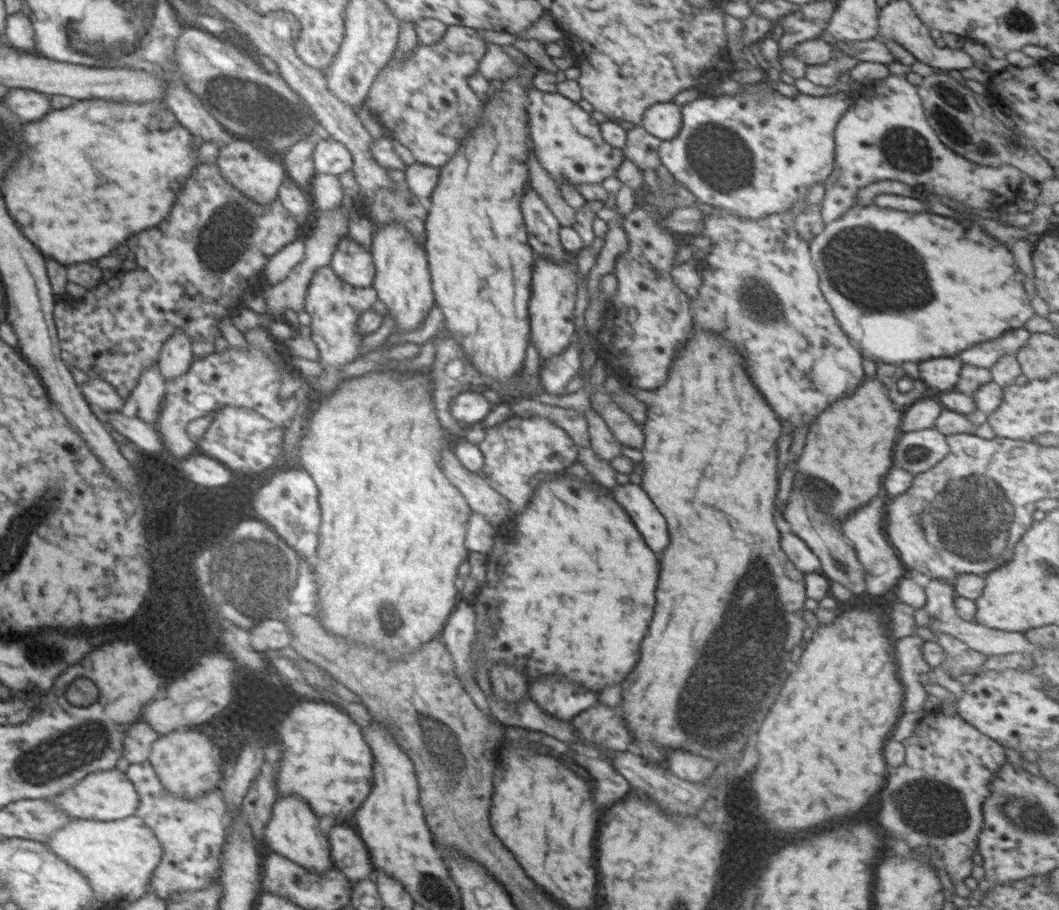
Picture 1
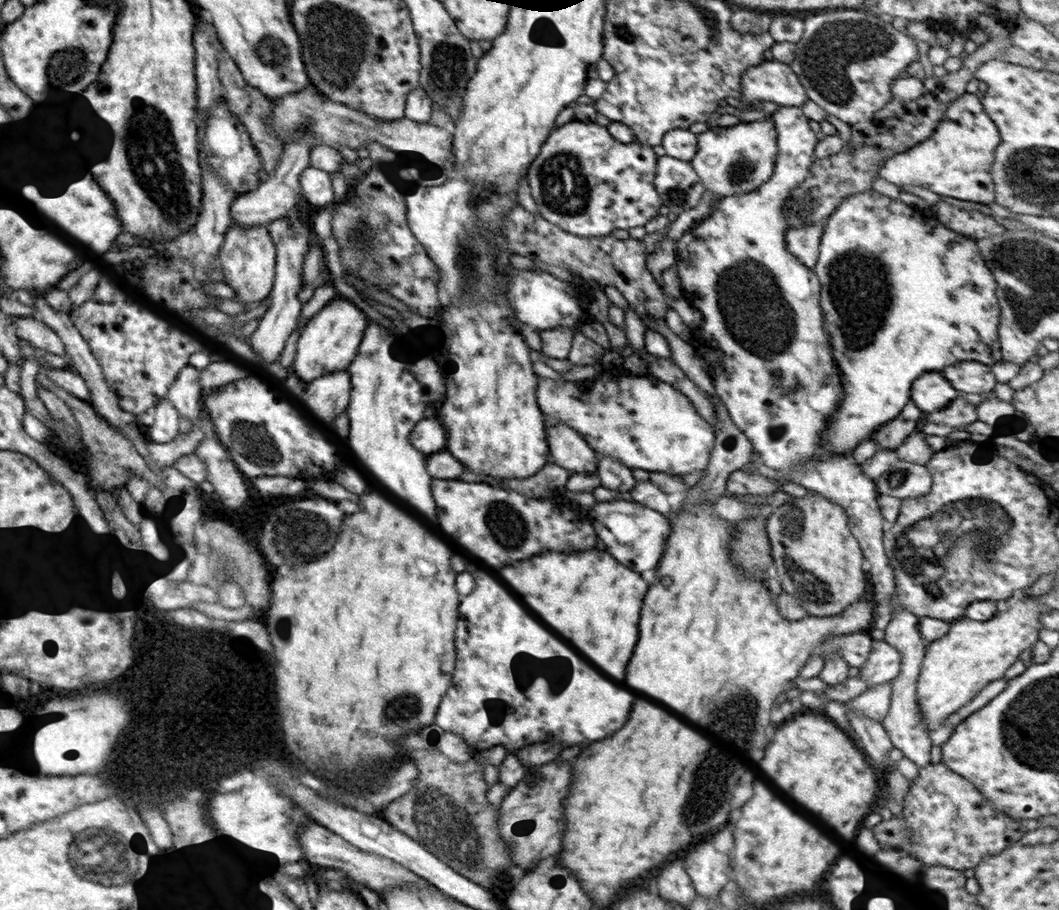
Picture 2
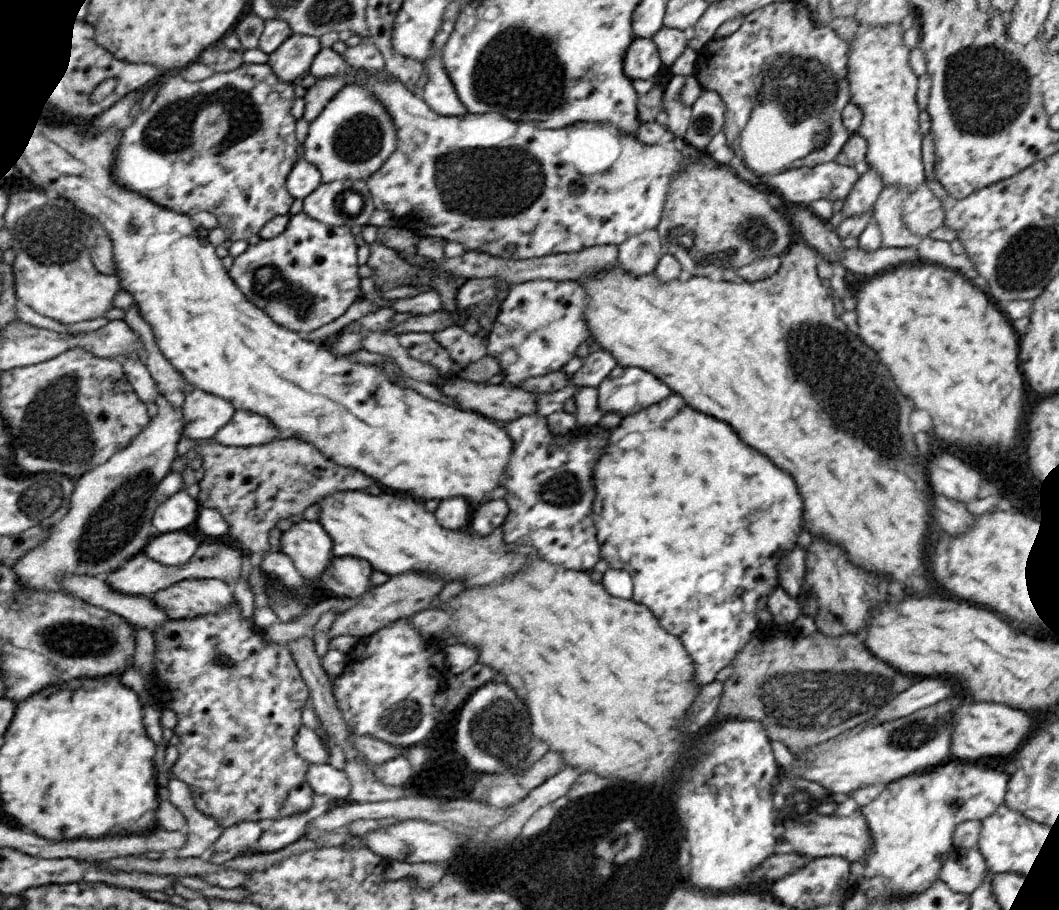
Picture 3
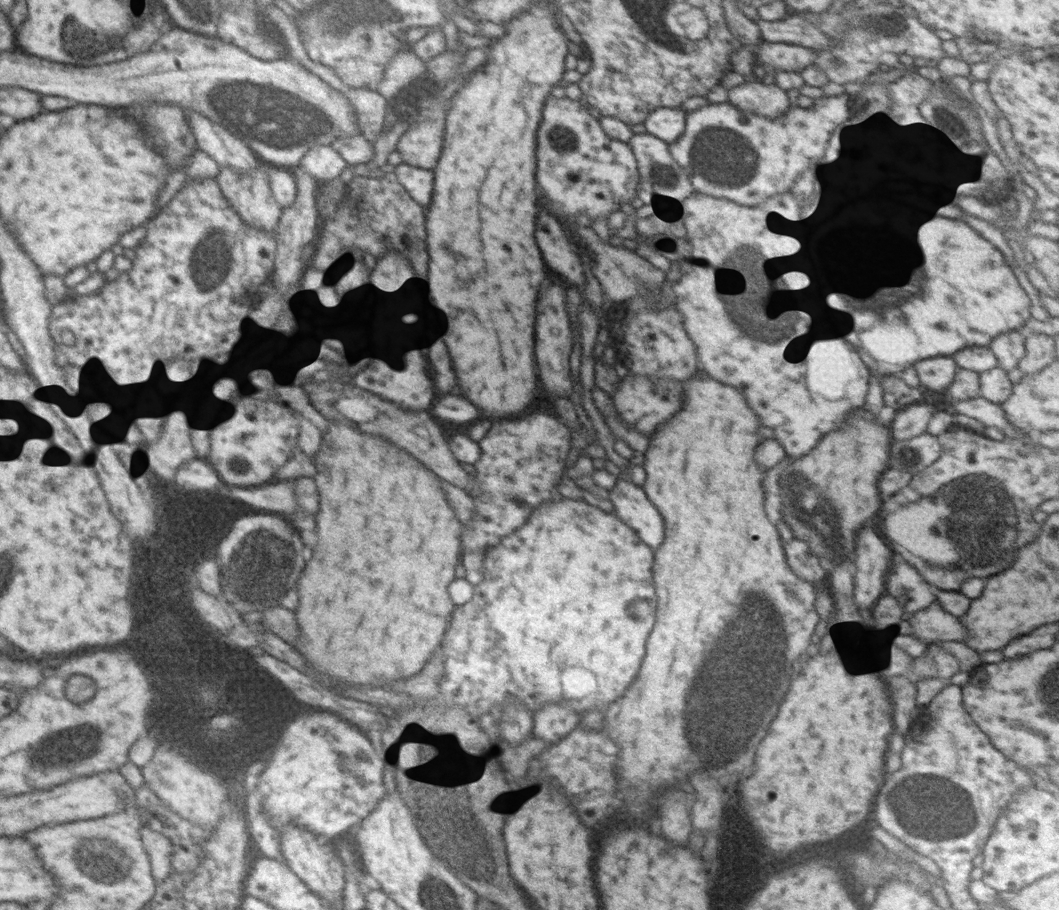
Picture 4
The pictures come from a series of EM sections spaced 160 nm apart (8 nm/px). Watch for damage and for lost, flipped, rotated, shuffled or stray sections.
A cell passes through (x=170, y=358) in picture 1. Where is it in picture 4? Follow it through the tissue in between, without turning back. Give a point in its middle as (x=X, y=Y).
(x=176, y=375)

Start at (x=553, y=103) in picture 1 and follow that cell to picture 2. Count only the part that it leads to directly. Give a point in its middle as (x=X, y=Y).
(x=583, y=180)

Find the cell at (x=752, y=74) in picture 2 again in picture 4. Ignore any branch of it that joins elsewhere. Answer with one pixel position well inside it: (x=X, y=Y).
(x=786, y=57)

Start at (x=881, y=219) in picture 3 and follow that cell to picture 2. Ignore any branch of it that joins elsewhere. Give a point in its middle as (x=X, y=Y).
(x=876, y=702)

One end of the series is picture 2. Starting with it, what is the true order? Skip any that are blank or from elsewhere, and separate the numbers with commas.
2, 3, 4, 1

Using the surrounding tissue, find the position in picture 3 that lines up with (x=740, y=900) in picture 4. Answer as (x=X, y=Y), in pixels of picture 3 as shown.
(x=1021, y=472)

